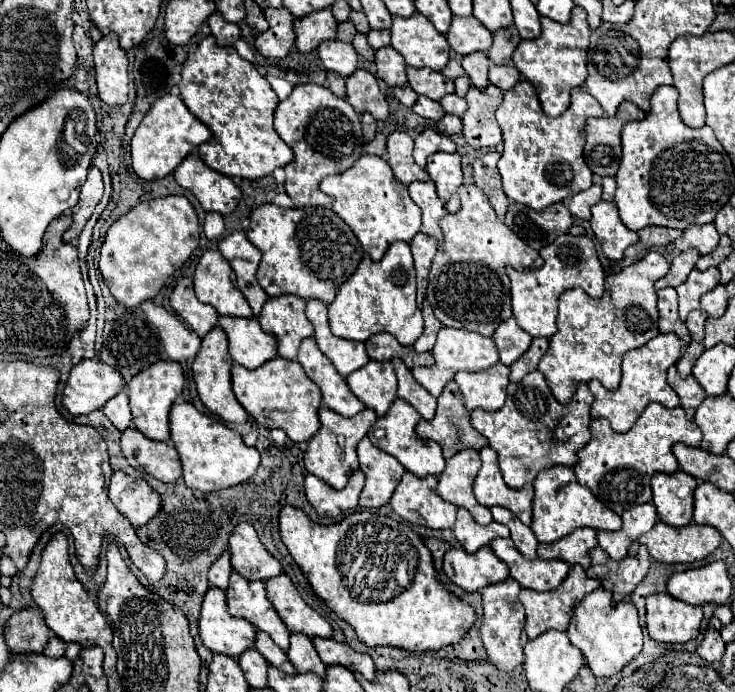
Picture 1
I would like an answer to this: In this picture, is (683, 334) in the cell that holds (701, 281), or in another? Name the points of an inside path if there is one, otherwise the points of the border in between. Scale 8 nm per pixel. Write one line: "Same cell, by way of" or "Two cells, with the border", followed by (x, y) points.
Two cells, with the border (676, 289), (678, 299), (678, 314), (680, 320), (685, 321)

